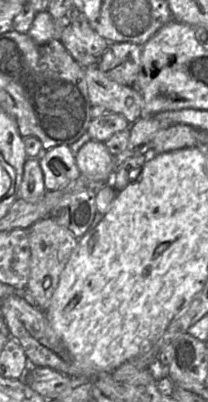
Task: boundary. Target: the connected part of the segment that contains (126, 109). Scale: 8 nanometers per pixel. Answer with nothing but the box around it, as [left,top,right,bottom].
[84,66,143,125]

